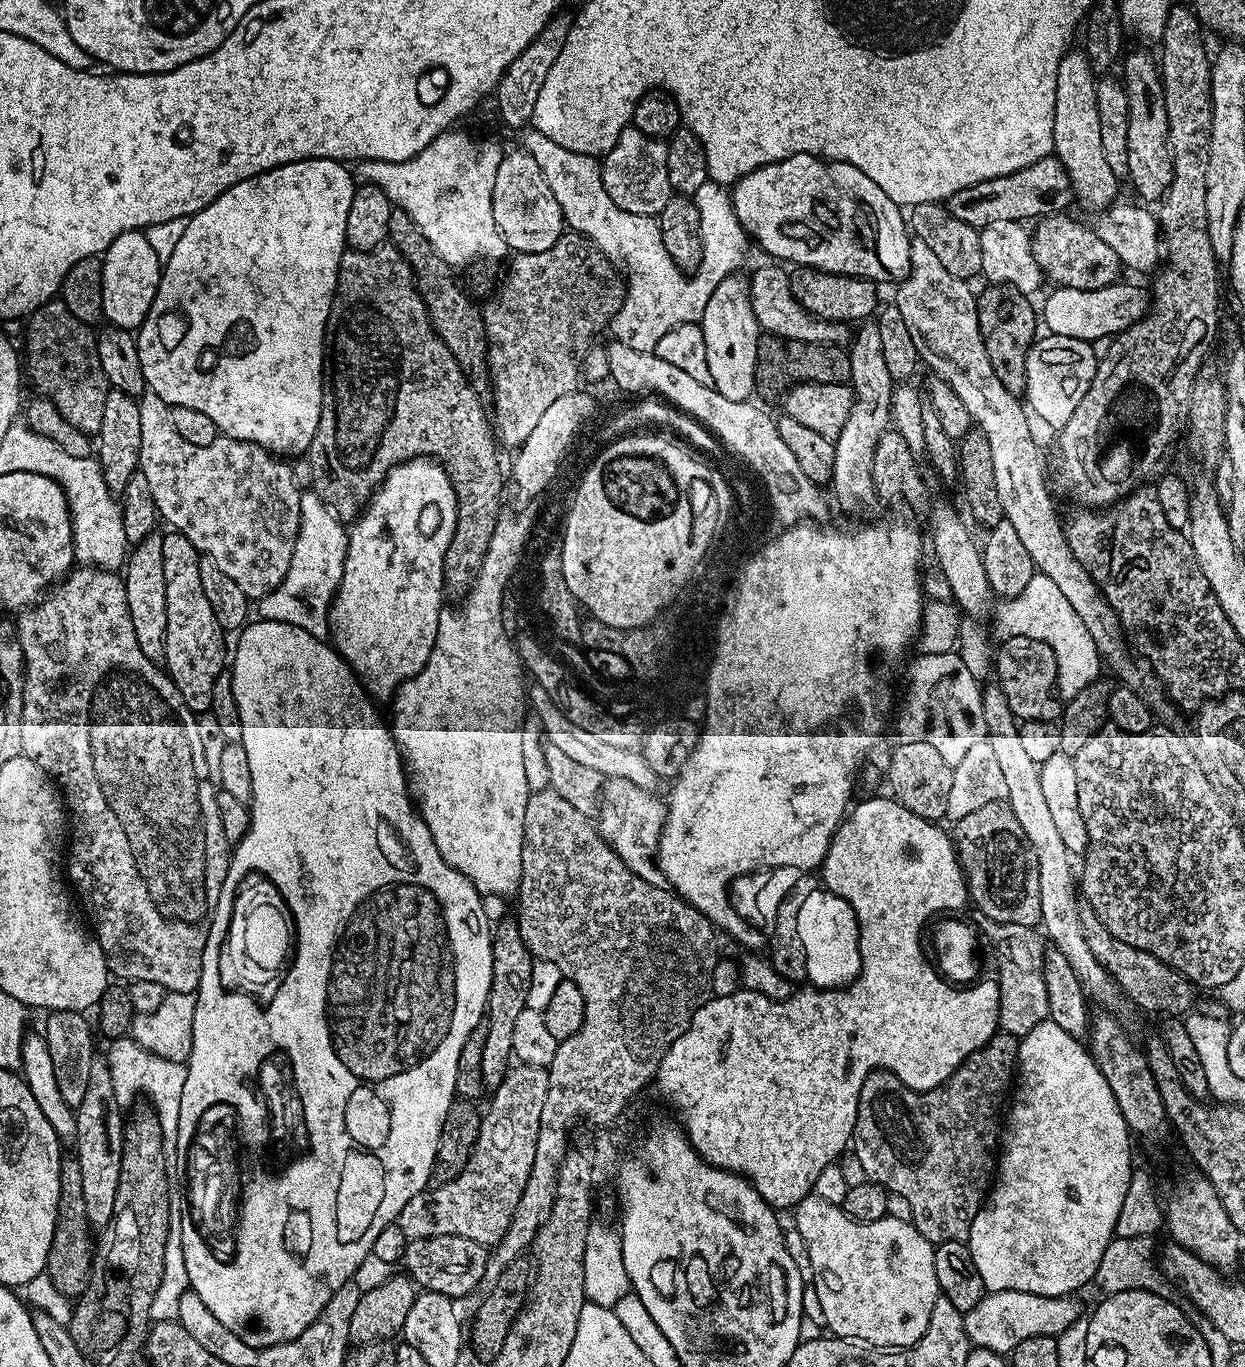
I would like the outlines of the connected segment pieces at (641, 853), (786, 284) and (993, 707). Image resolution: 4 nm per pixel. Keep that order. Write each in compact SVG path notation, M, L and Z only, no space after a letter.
M611 777L605 783L596 811L600 837L615 850L635 876L659 888L667 885L665 874L656 861L667 816L667 803L661 797L659 799L653 791L618 777Z
M767 262L750 276L748 289L752 300L754 318L758 318L761 329L765 333L777 332L784 340L801 340L807 344L835 344L844 346L850 340L850 328L847 323L834 320L820 320L811 316L802 305L792 297L792 281L789 273L783 272L781 265Z
M995 682L989 684L989 688L987 685L982 691L982 718L986 718L988 727L986 739L991 749L995 751L1004 781L1007 783L1006 803L1010 806L1010 810L1014 810L1014 818L1018 818L1018 822L1022 825L1034 854L1038 854L1038 894L1042 902L1040 924L1043 935L1053 947L1066 954L1066 962L1074 966L1074 974L1078 974L1089 997L1095 1003L1097 1000L1100 1004L1112 1004L1116 999L1118 1001L1121 999L1122 993L1102 966L1102 962L1094 958L1090 946L1086 946L1086 934L1082 932L1080 917L1082 900L1078 895L1078 876L1077 873L1072 873L1072 860L1068 857L1071 856L1070 849L1066 846L1066 842L1062 842L1062 837L1058 834L1058 825L1050 814L1050 805L1042 795L1040 765L1034 762L1034 758L1029 758L1022 747L1018 721L1010 710L1010 702L1006 702L1006 694L1002 694L999 684Z

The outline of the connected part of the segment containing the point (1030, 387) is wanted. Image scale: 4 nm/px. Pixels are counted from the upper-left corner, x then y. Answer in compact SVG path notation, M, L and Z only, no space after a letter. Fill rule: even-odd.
M1056 334L1043 336L1033 343L1027 354L1024 398L1034 416L1036 414L1044 423L1054 427L1054 430L1059 430L1064 428L1089 390L1090 382L1097 373L1099 357L1093 350L1095 347L1086 341Z

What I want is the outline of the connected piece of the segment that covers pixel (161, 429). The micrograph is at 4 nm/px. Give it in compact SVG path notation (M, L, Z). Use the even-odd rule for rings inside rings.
M145 391L144 395L139 397L139 402L138 414L142 425L142 450L140 451L138 470L146 478L146 482L150 482L150 494L154 494L159 519L163 523L165 520L171 531L186 534L186 538L190 538L190 542L194 542L194 546L201 556L214 558L214 562L218 562L218 570L222 570L222 574L226 574L229 578L234 578L234 582L238 582L242 594L246 594L249 601L258 602L266 594L273 592L282 582L282 578L286 578L286 570L290 570L290 558L294 558L294 542L300 529L300 493L302 488L301 485L296 485L296 476L292 473L291 466L288 465L291 463L287 459L273 456L262 446L235 440L223 434L217 435L216 440L210 442L210 446L194 446L194 442L186 442L186 438L182 438L182 434L178 434L178 430L174 430L174 422L170 418L170 405L162 398L158 398L158 394Z

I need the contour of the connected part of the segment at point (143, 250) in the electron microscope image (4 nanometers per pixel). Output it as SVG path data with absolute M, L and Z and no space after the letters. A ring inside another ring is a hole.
M143 231L118 234L114 242L102 254L102 306L104 307L103 319L113 328L139 329L141 322L146 318L150 306L154 302L154 294L158 294L162 261L158 254L154 254L154 246L150 246L147 235Z

